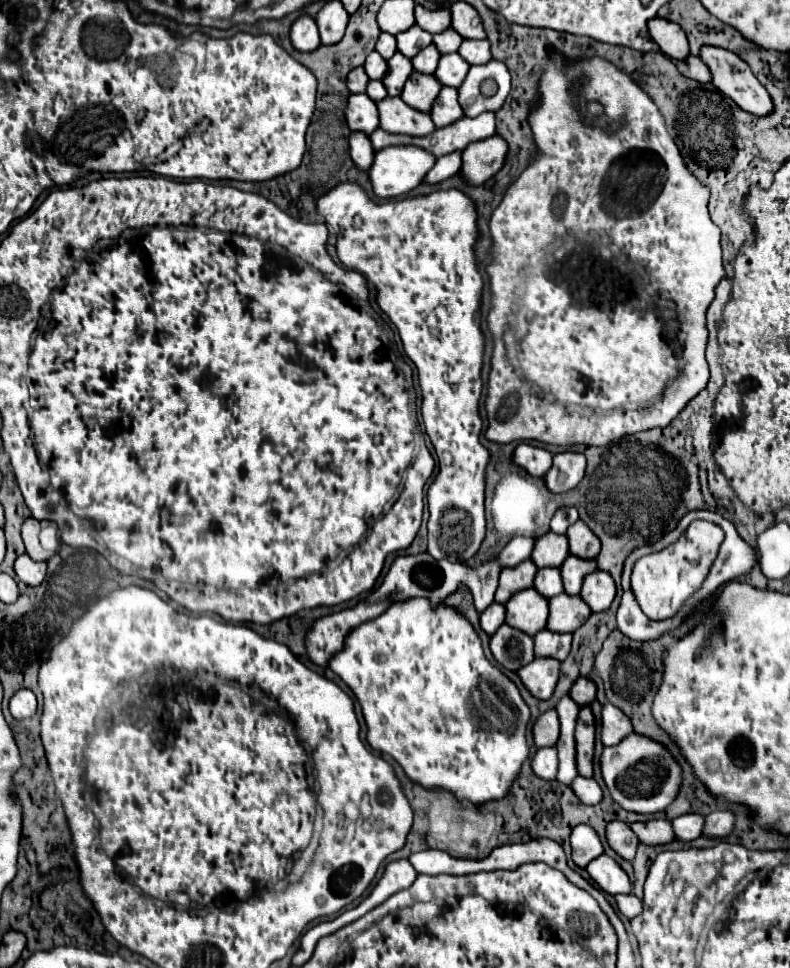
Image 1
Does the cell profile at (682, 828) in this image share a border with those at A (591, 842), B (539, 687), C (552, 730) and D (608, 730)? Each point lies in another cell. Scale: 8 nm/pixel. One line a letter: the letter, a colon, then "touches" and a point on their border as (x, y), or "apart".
A: apart
B: apart
C: apart
D: apart

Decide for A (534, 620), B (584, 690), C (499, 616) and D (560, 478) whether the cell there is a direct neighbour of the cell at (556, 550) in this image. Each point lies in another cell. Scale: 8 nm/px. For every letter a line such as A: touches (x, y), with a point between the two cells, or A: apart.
A: apart
B: apart
C: apart
D: apart

